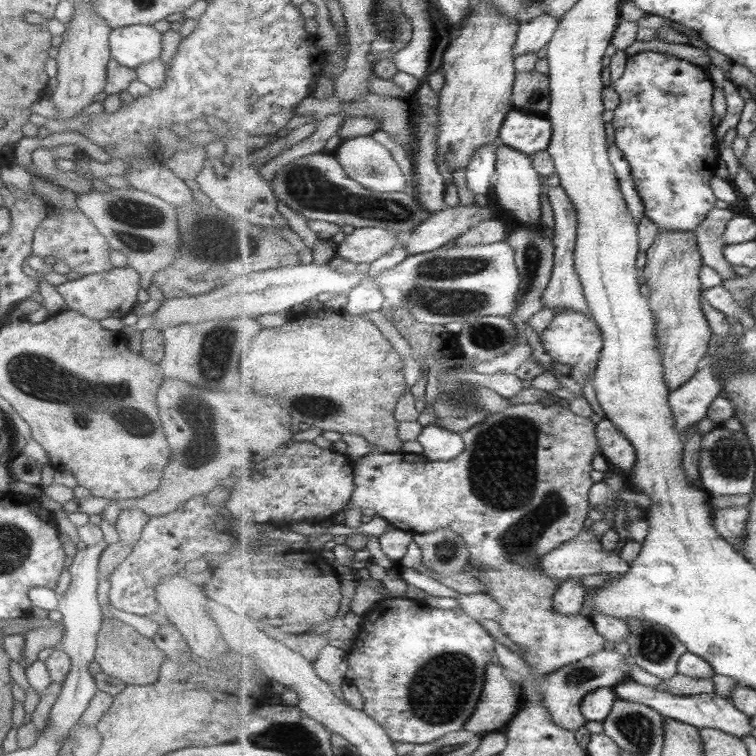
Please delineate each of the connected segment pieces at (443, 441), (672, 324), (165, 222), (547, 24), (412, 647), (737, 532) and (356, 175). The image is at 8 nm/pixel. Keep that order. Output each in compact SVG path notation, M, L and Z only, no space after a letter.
M434 424L424 427L418 442L429 461L451 461L465 452L466 441L461 435L462 433Z
M660 229L656 241L647 251L648 261L643 270L646 284L650 288L650 307L654 312L656 327L658 328L658 339L663 355L665 370L665 382L671 393L671 389L677 390L687 384L697 374L701 362L708 356L708 346L713 336L710 322L707 320L702 309L701 280L699 272L704 265L702 252L698 247L698 237L694 231L682 231L679 229Z
M111 188L107 193L92 190L91 192L76 194L75 204L77 209L91 221L91 224L99 231L99 234L108 242L110 248L125 254L128 262L127 266L139 273L140 287L144 290L147 290L152 282L154 272L173 264L181 237L178 230L176 207L171 206L163 199L133 188Z
M546 14L522 24L513 49L514 57L521 54L536 54L547 47L559 29L561 17Z
M392 597L384 599L375 608L364 615L364 625L356 636L354 646L348 651L349 670L346 678L348 683L358 689L364 698L363 710L374 718L392 738L393 742L408 742L411 744L427 744L433 742L445 734L457 732L464 728L467 720L474 714L481 700L486 683L487 667L495 662L496 642L489 630L485 630L478 620L471 618L461 607L454 609L439 609L425 605L422 601L406 597Z
M747 506L714 510L714 525L721 536L730 541L736 549L739 549L740 544L745 542L749 514Z
M371 135L341 141L341 144L335 149L334 155L338 157L338 161L346 169L347 174L368 190L389 193L411 190L405 174L401 172L399 164L395 162L395 158L391 154L391 150L385 148L377 140L373 140Z

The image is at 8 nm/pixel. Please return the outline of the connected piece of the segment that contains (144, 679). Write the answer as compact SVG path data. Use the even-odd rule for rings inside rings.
M110 615L103 620L97 631L94 662L99 665L101 672L121 680L125 685L153 684L158 679L164 658L164 653L154 645L152 639L137 633L136 629Z

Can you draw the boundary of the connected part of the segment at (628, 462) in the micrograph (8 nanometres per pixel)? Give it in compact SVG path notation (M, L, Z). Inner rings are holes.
M606 418L596 425L596 435L599 438L601 456L608 469L614 466L623 474L631 476L638 461L637 450L631 445L631 441Z

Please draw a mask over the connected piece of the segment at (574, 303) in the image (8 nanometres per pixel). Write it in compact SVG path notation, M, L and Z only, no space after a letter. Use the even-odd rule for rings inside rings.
M560 185L553 187L548 194L549 202L554 212L554 237L553 246L555 246L555 264L553 264L553 274L549 286L544 292L542 301L544 308L567 308L575 309L577 312L587 313L593 320L587 299L585 298L583 284L579 278L576 269L575 251L578 233L578 214L574 204L570 201L570 196L565 193L565 189Z

